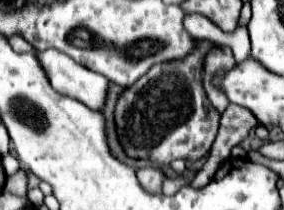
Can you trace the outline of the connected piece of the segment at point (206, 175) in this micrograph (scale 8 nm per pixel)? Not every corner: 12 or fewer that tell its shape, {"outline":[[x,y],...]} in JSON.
{"outline":[[231,103],[191,187],[205,187],[231,149],[255,129],[251,111]]}

